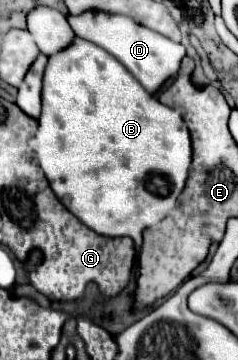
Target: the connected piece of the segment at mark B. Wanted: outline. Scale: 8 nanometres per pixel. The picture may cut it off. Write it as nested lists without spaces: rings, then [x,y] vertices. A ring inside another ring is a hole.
[[[75,38],[69,48],[49,56],[35,154],[55,196],[69,212],[101,236],[133,238],[139,250],[143,230],[159,224],[173,210],[177,196],[185,188],[191,164],[191,136],[181,112],[155,100],[109,52]]]

